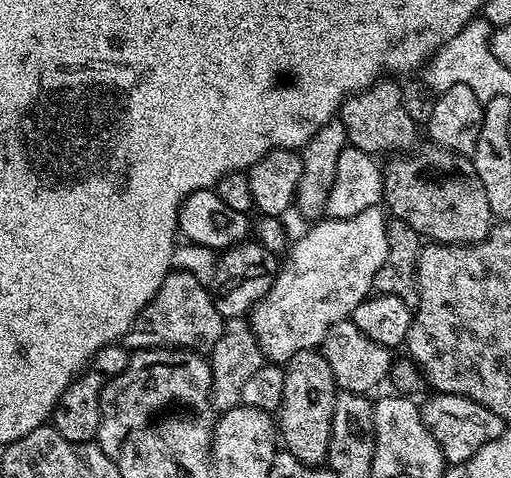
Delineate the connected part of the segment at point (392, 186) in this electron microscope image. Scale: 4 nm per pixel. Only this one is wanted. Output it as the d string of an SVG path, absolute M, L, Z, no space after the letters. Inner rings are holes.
M425 143L421 147L410 161L384 162L383 201L388 212L422 238L439 245L473 245L482 241L493 228L495 218L472 160L440 145Z

